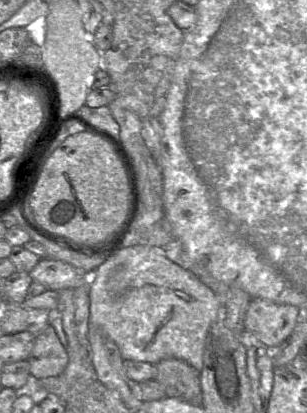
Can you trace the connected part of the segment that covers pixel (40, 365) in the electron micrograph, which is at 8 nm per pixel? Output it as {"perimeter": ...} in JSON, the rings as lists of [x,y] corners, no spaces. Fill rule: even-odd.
{"perimeter":[[[52,325],[35,336],[33,349],[27,359],[30,373],[36,379],[62,374],[68,364],[67,349],[62,345]]]}

